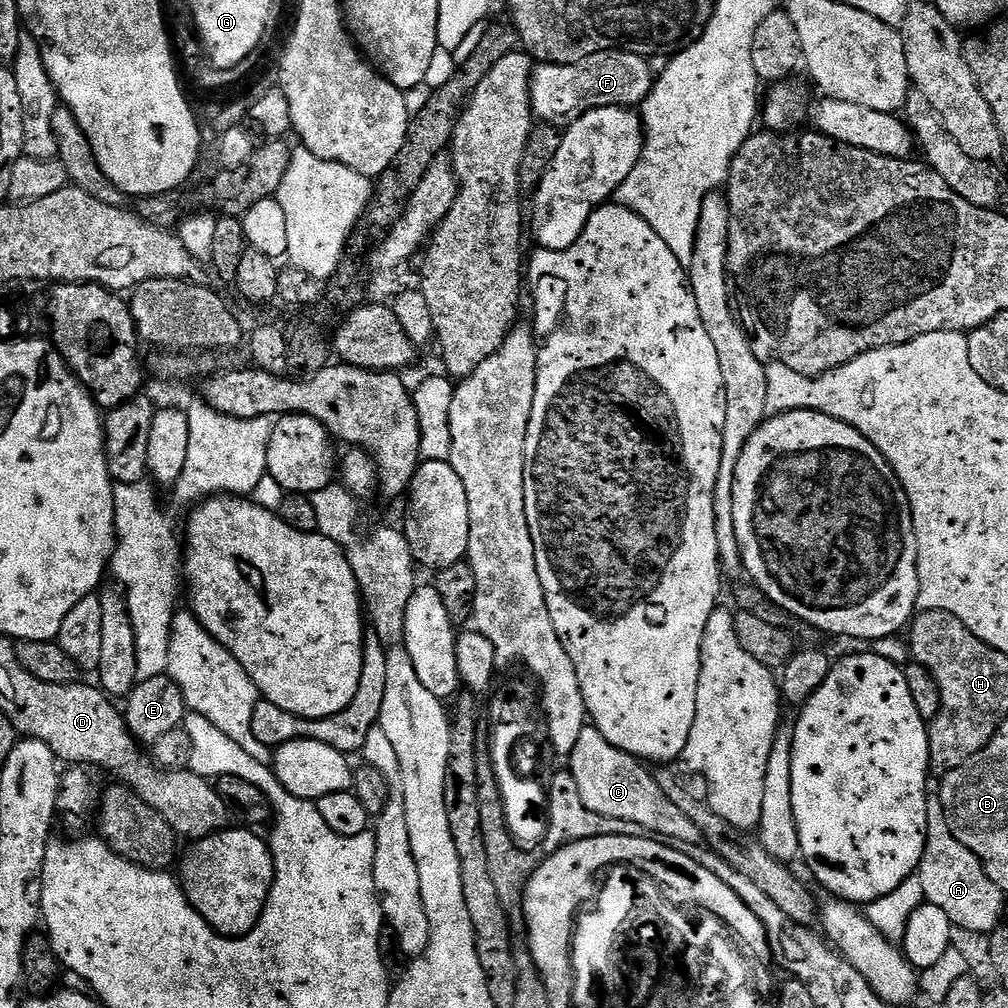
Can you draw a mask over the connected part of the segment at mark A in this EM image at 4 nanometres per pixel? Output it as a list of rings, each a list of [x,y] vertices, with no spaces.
[[[932,794],[928,798],[928,837],[924,853],[920,859],[918,877],[922,882],[922,890],[927,903],[938,906],[938,910],[946,913],[946,918],[957,929],[965,928],[968,932],[984,932],[990,934],[1000,925],[1002,914],[1006,910],[1006,894],[994,882],[990,882],[990,874],[982,866],[982,862],[958,838],[950,834],[950,826],[946,822],[946,814],[940,805],[939,795]]]

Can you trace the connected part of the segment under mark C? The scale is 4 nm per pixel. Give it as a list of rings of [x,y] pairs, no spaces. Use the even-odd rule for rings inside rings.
[[[586,726],[582,730],[578,743],[574,745],[570,763],[578,794],[581,795],[587,810],[606,815],[607,818],[634,822],[635,825],[644,826],[648,834],[655,834],[668,842],[701,843],[698,827],[666,798],[658,786],[656,776],[648,773],[644,769],[647,767],[635,756],[618,750],[618,746],[610,746],[610,742],[602,738],[595,726]]]

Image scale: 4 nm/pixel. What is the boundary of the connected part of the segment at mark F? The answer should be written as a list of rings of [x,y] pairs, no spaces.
[[[610,50],[602,54],[590,54],[582,62],[573,64],[540,64],[532,73],[532,114],[537,121],[553,126],[567,126],[595,108],[631,108],[643,105],[652,92],[654,71],[647,59],[633,52]]]

